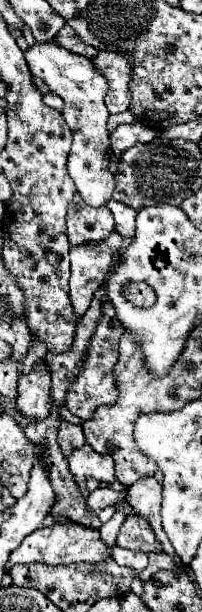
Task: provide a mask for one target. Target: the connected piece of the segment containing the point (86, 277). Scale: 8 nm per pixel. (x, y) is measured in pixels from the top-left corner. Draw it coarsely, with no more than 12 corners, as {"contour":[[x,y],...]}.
{"contour":[[123,237],[71,247],[77,319],[103,285]]}

